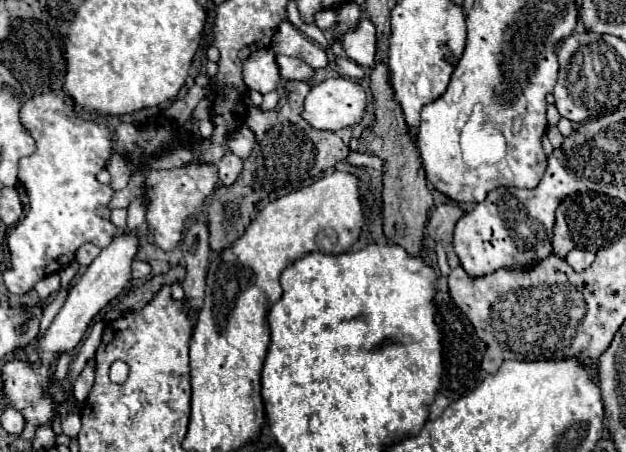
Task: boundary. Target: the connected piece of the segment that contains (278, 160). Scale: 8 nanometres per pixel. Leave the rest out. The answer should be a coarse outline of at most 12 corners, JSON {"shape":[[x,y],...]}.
{"shape":[[311,86],[249,106],[257,138],[235,184],[207,208],[221,252],[271,194],[299,190],[347,158],[335,132],[301,116]]}

